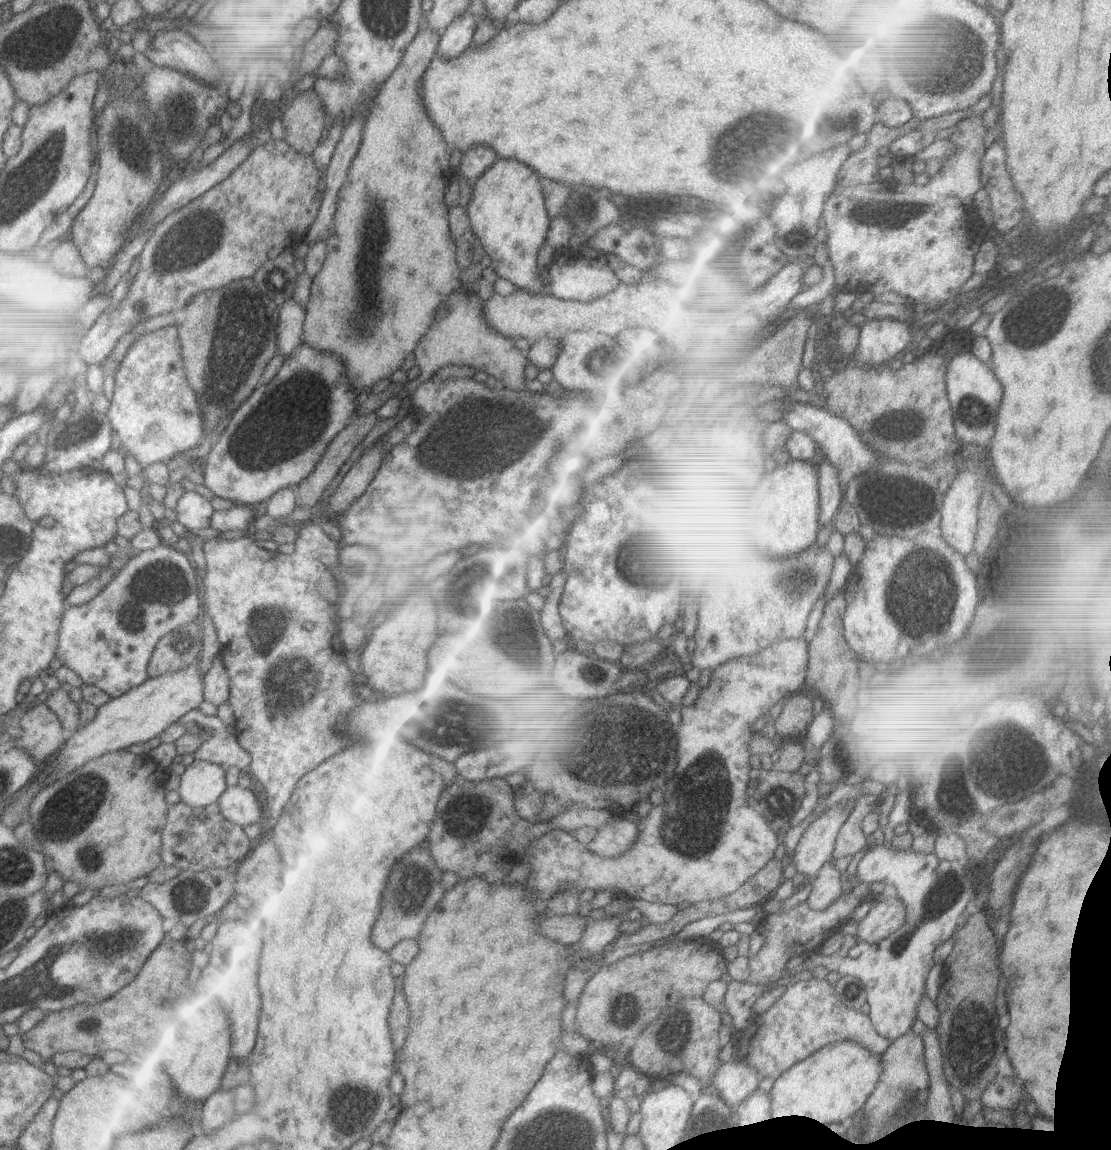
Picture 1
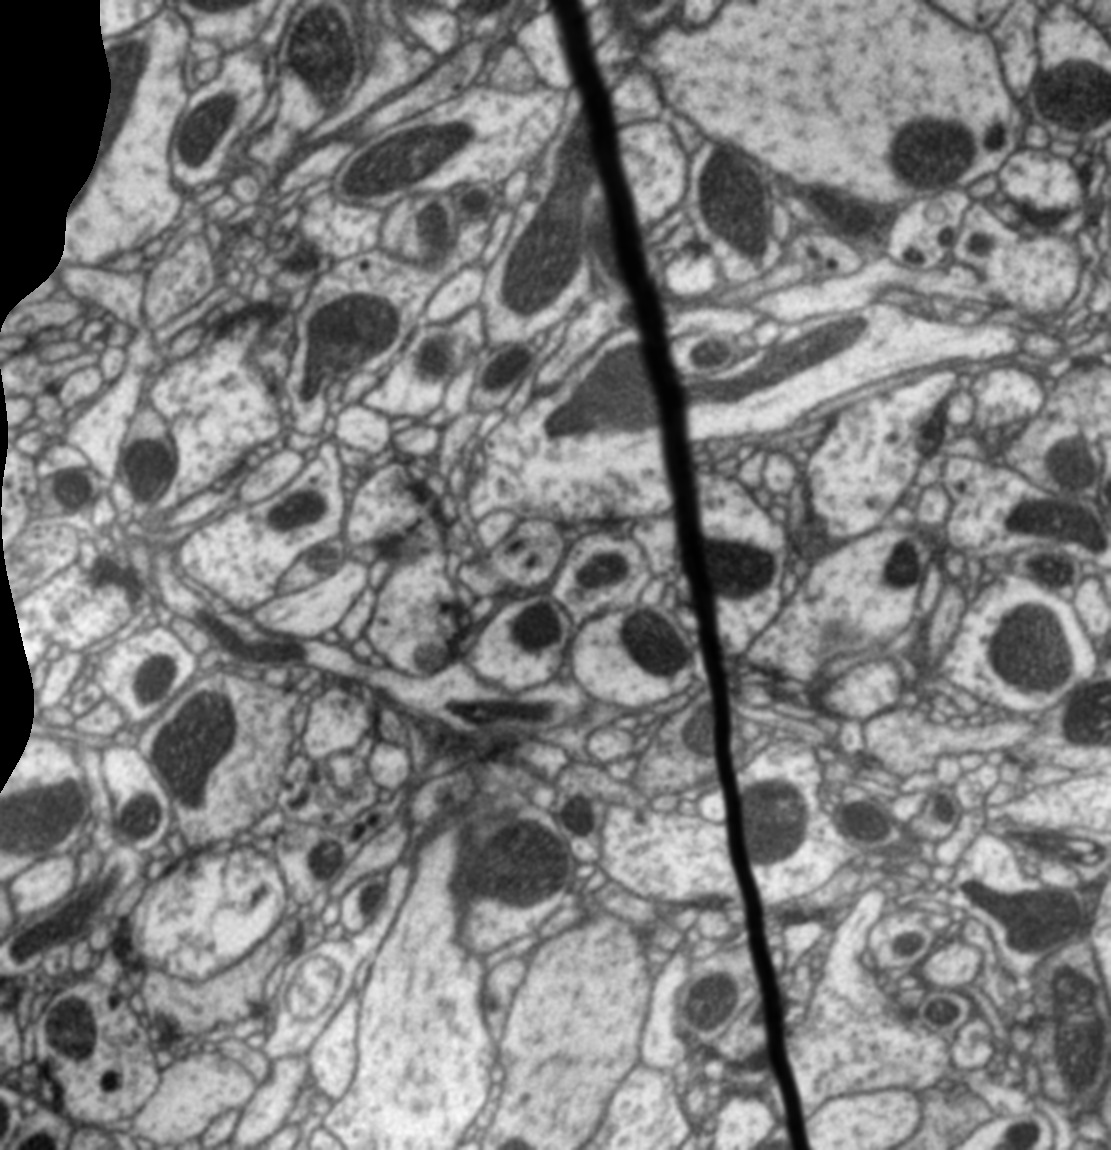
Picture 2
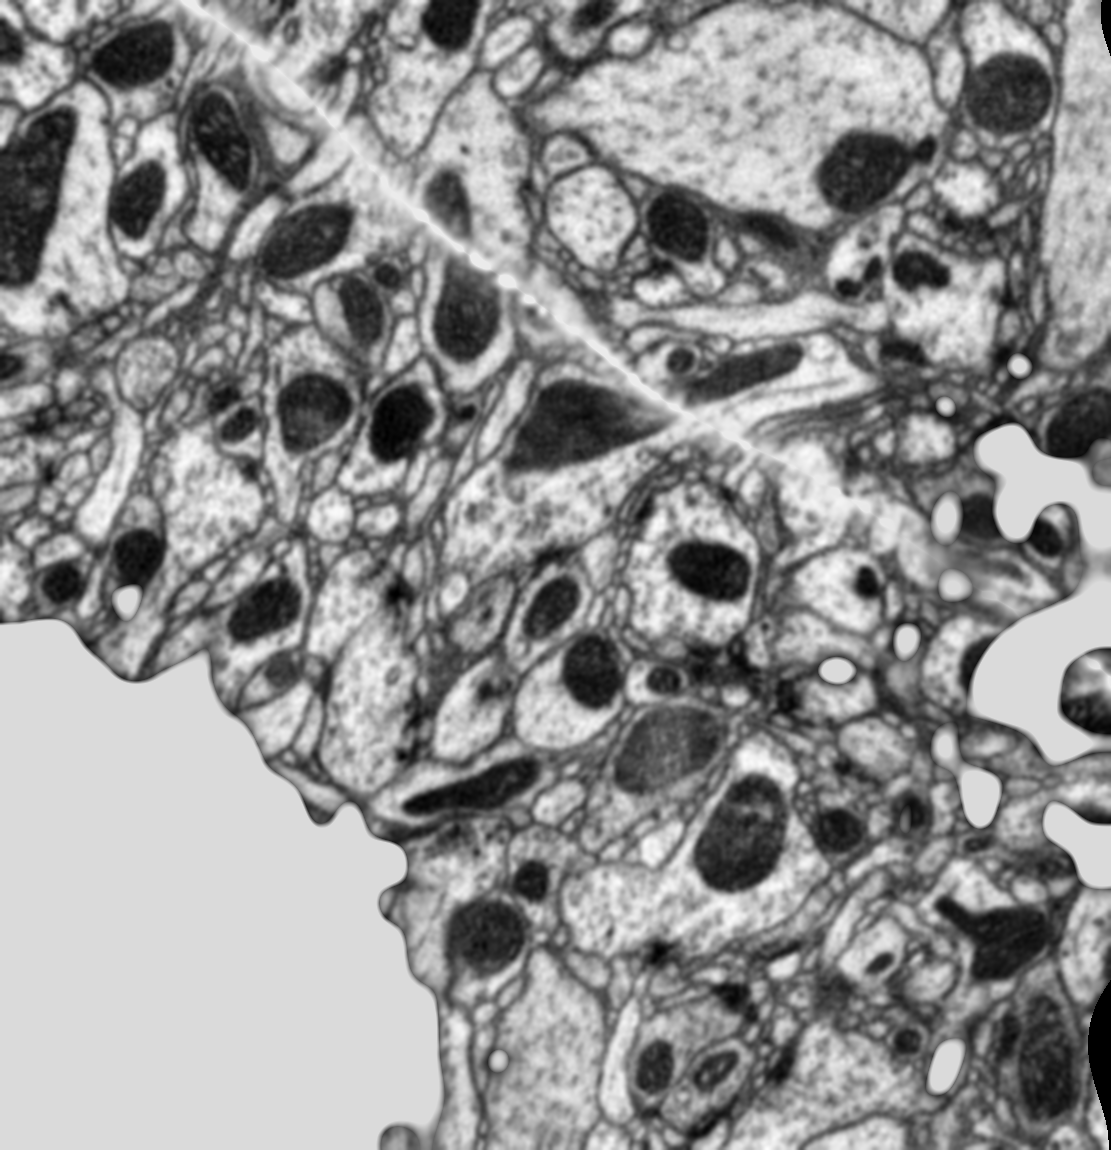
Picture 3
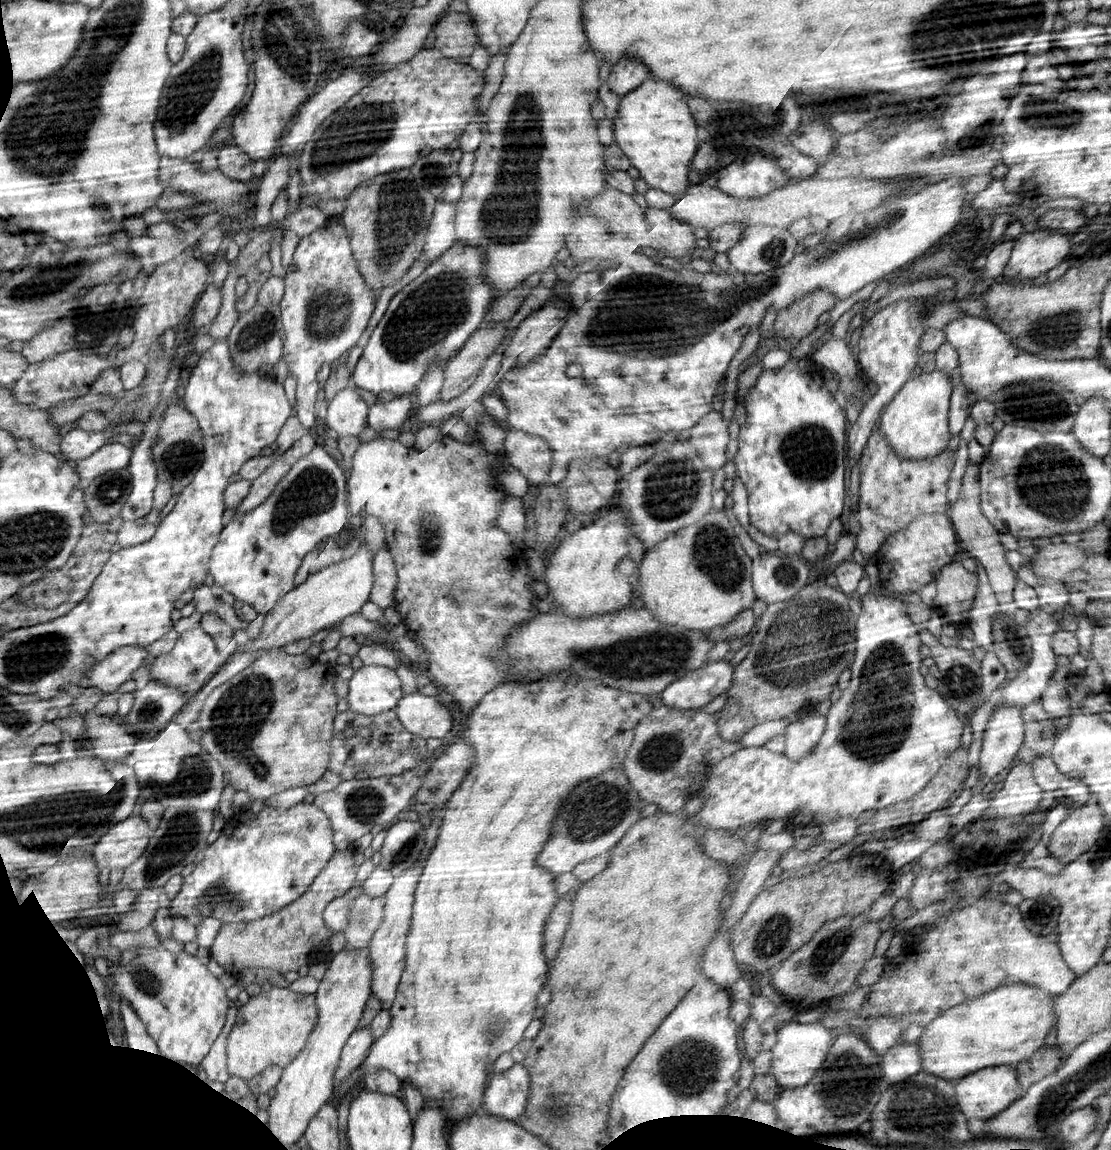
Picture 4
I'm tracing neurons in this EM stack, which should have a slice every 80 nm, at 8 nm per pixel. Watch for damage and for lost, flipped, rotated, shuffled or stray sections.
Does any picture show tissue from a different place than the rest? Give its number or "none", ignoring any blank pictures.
none

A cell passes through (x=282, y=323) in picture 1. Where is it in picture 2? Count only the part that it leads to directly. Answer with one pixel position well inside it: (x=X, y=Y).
(x=465, y=290)

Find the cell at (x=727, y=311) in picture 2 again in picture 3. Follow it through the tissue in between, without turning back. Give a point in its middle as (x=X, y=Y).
(x=642, y=339)

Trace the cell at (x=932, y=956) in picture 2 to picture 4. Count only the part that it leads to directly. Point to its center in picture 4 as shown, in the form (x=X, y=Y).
(x=1081, y=829)

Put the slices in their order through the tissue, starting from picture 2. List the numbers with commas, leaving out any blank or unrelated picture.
2, 3, 4, 1

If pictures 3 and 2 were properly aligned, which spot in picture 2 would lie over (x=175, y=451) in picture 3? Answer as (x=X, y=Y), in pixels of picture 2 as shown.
(x=193, y=372)

